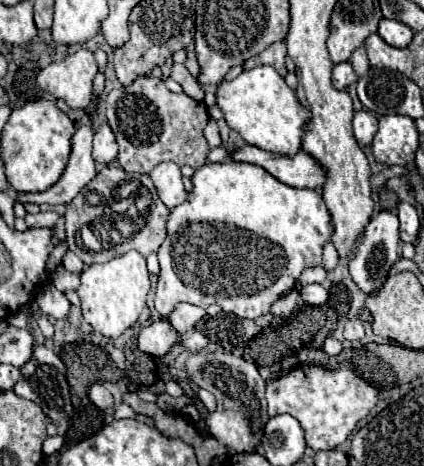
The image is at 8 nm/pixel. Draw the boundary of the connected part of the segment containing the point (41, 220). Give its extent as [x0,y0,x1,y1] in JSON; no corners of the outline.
[24,211,59,228]

